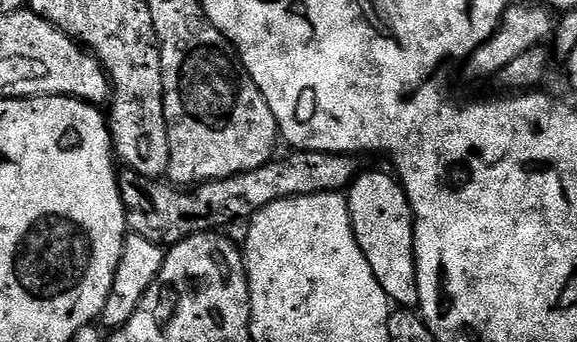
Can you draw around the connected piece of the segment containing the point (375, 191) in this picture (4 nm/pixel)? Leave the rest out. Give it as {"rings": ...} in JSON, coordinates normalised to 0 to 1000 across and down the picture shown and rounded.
{"rings":[[[633,500],[612,526],[600,567],[608,661],[653,827],[660,830],[679,889],[721,906],[728,851],[721,833],[718,635],[698,544],[676,503],[671,506]]]}

